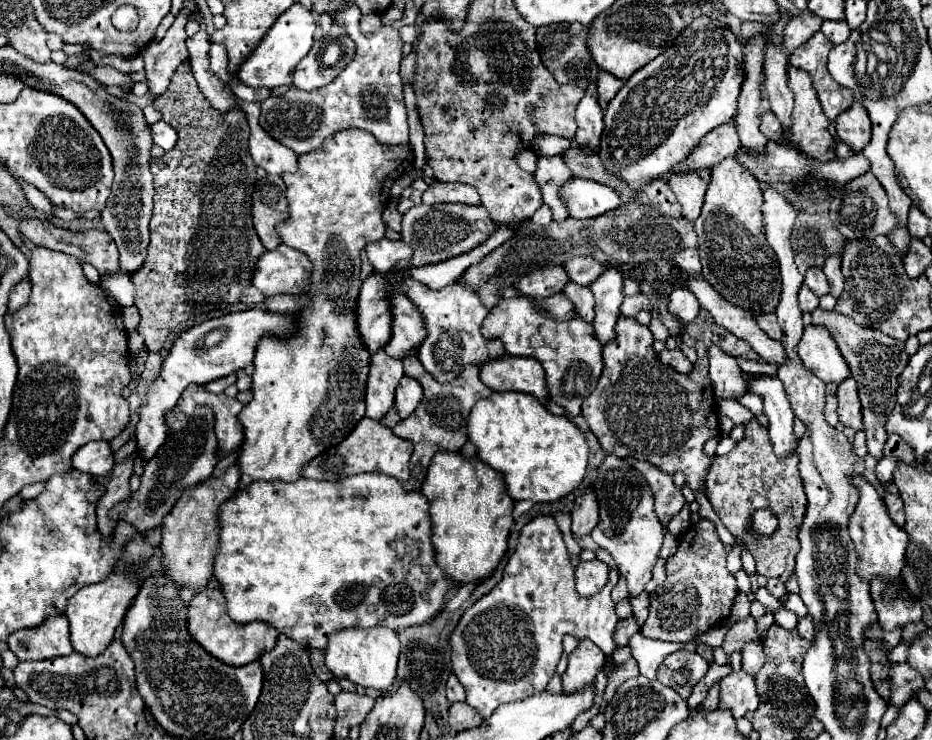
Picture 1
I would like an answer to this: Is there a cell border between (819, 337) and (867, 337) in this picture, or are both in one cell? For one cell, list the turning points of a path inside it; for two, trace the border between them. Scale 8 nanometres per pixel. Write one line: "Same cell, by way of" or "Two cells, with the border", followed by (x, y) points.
Two cells, with the border (812, 325), (824, 326), (831, 333), (836, 345), (839, 346), (840, 353), (847, 361), (850, 368), (850, 377)

